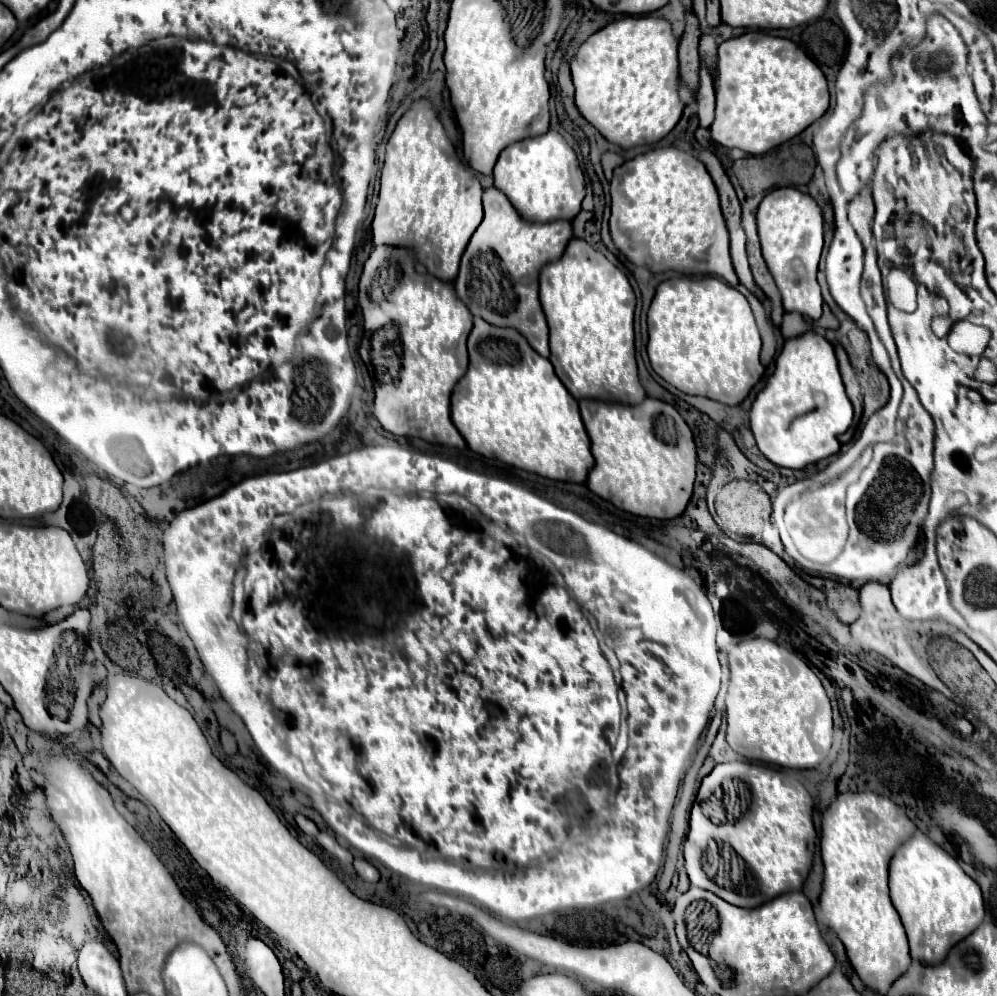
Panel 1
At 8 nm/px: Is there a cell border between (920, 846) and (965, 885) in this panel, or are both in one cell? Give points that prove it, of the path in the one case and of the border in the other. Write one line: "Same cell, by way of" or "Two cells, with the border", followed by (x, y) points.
Same cell, by way of (953, 874)

